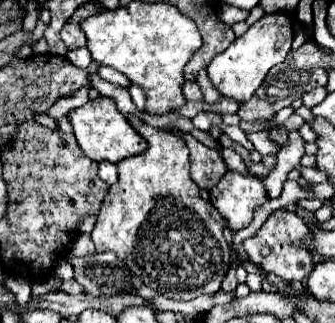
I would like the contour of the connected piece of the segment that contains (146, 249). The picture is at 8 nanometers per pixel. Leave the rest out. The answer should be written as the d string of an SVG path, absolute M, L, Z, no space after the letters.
M133 113L127 115L127 121L147 141L147 149L117 163L119 181L105 195L97 223L91 231L97 251L113 251L135 275L143 279L145 285L171 299L189 301L195 299L195 293L219 291L219 285L229 269L229 245L223 239L225 219L209 201L201 199L201 191L191 179L187 145L177 131L161 131L151 127Z

